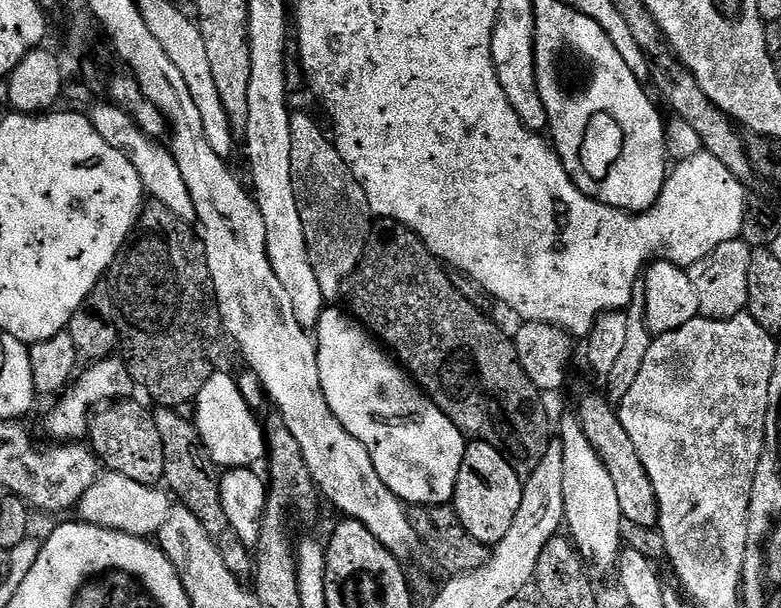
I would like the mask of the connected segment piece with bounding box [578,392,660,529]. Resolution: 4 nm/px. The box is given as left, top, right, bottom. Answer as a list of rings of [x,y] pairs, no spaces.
[[[596,392],[590,393],[580,404],[578,419],[588,441],[599,453],[606,468],[610,470],[614,490],[618,493],[618,506],[622,506],[625,521],[636,528],[655,529],[660,511],[654,486],[650,482],[650,474],[646,474],[646,466],[642,466],[642,458],[638,458],[638,449],[634,447],[634,442],[630,442],[630,434],[626,434],[617,409],[610,403],[609,397],[604,394],[599,396]]]

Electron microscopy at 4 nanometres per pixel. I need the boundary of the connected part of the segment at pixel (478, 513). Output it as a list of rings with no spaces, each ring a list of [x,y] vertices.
[[[472,440],[465,447],[462,470],[458,470],[454,507],[462,526],[475,540],[489,546],[500,544],[518,518],[523,493],[524,480],[504,453],[481,440]]]

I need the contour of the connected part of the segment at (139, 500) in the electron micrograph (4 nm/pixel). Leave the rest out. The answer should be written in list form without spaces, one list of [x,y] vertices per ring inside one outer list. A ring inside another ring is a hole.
[[[101,471],[100,477],[86,490],[78,505],[79,519],[90,526],[114,530],[131,536],[155,537],[172,518],[174,500],[163,487],[134,482],[126,474]],[[164,490],[164,492],[163,492]]]

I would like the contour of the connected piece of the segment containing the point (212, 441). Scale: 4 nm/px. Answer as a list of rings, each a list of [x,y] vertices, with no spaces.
[[[217,370],[210,382],[206,382],[206,386],[202,386],[202,390],[196,395],[195,408],[194,423],[197,433],[217,469],[252,468],[259,460],[265,459],[265,427],[252,422],[254,410],[248,405],[246,398],[242,398],[240,381],[235,375]]]

